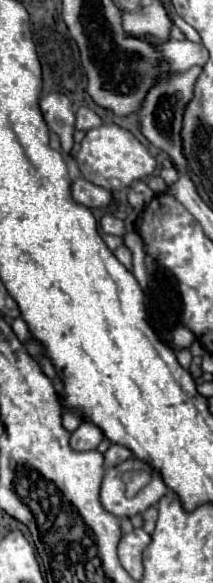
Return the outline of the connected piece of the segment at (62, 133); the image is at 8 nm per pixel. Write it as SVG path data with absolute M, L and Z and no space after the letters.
M47 94L41 98L41 112L47 126L61 138L63 154L71 156L75 114L71 110L69 98L65 94Z

